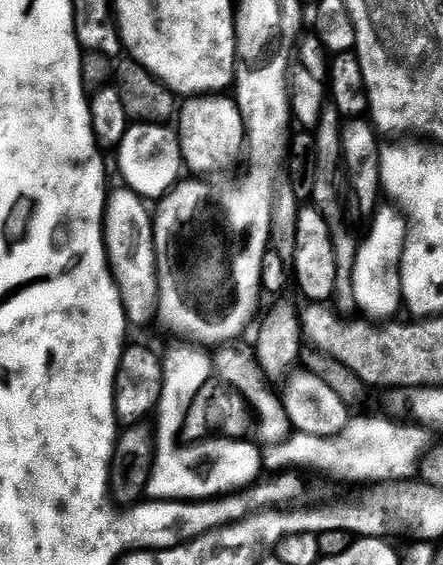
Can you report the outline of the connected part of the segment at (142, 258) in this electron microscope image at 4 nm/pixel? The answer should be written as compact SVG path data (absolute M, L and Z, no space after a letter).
M118 186L118 191L110 190L105 205L105 252L109 255L110 268L119 276L121 300L125 306L125 317L134 328L145 327L158 318L157 313L157 261L159 252L153 248L153 215L147 208L146 200L130 191L128 187Z

